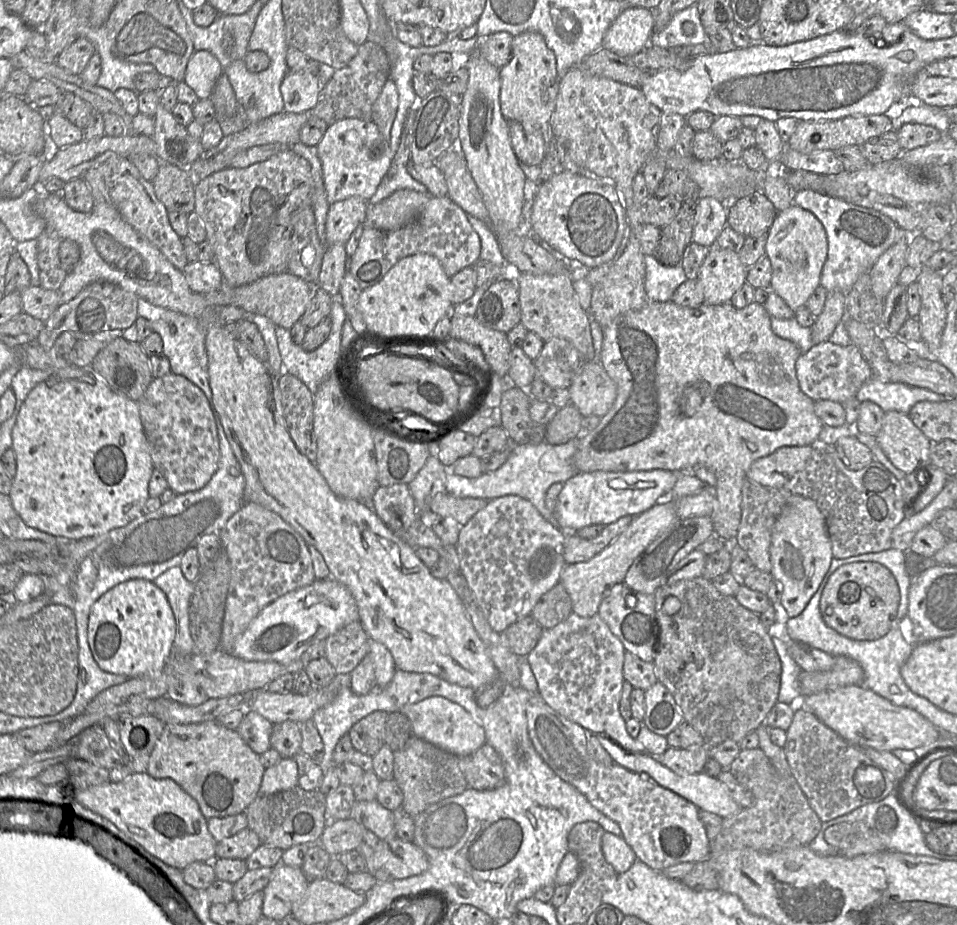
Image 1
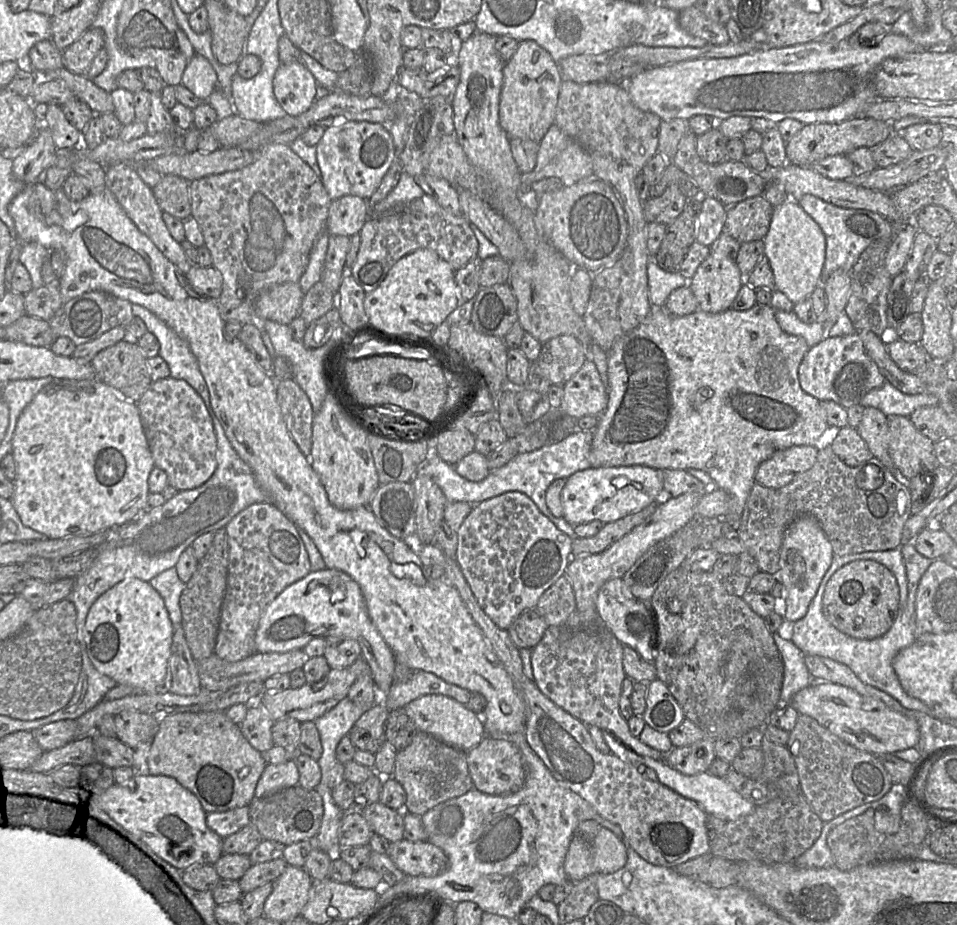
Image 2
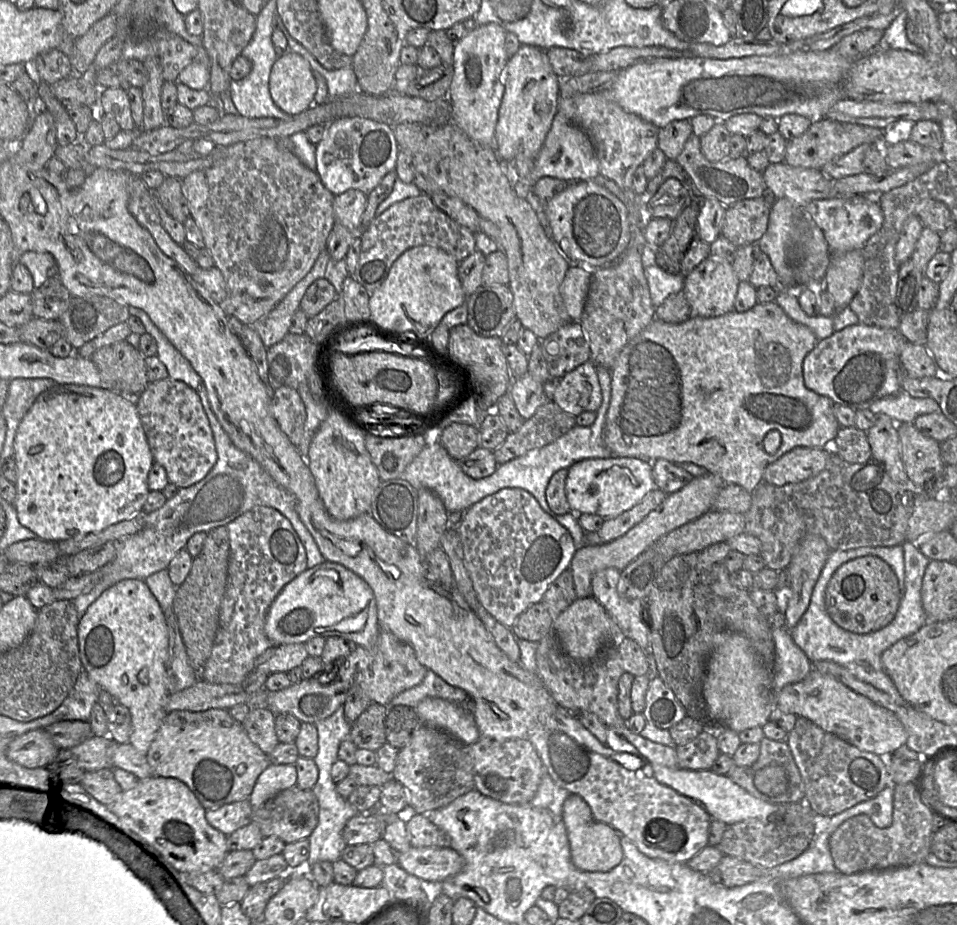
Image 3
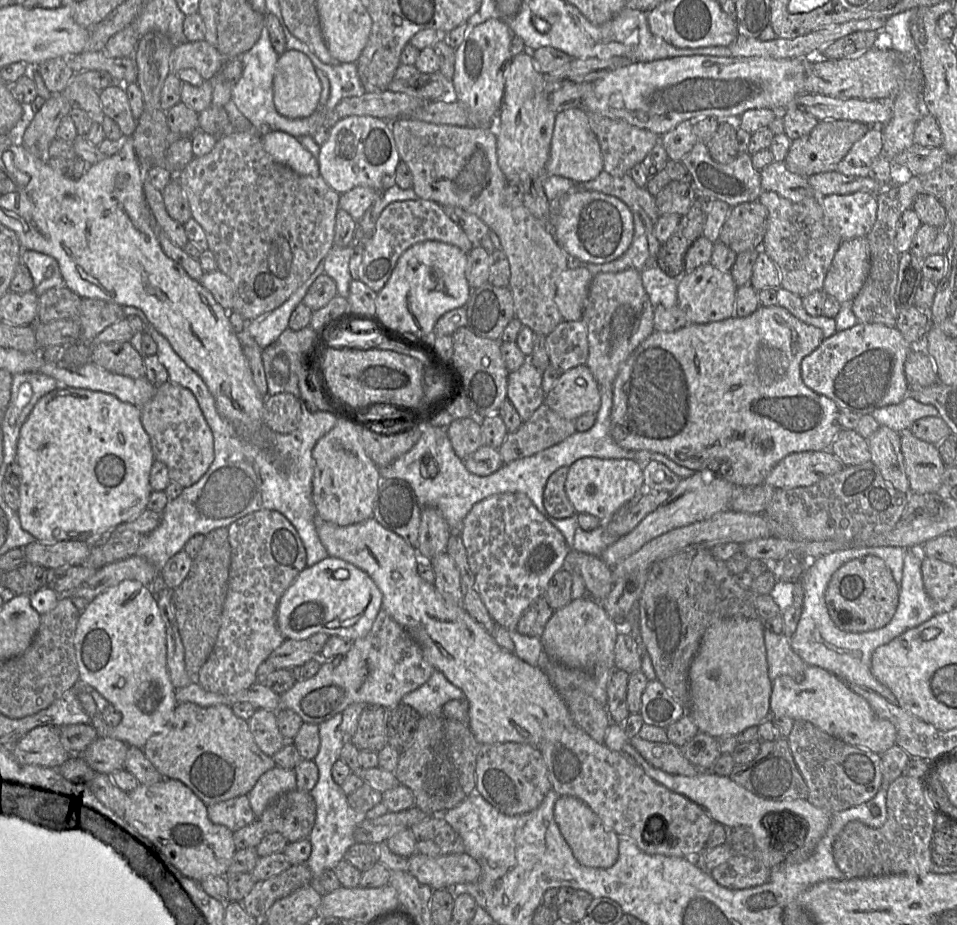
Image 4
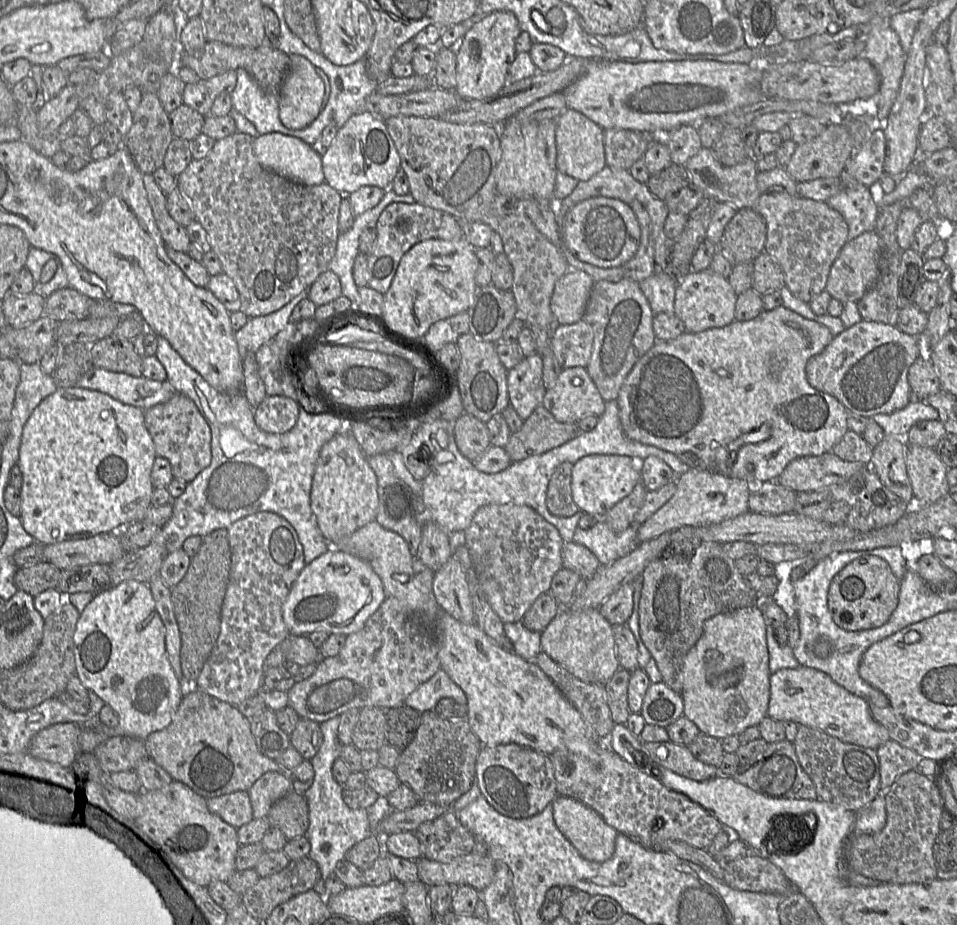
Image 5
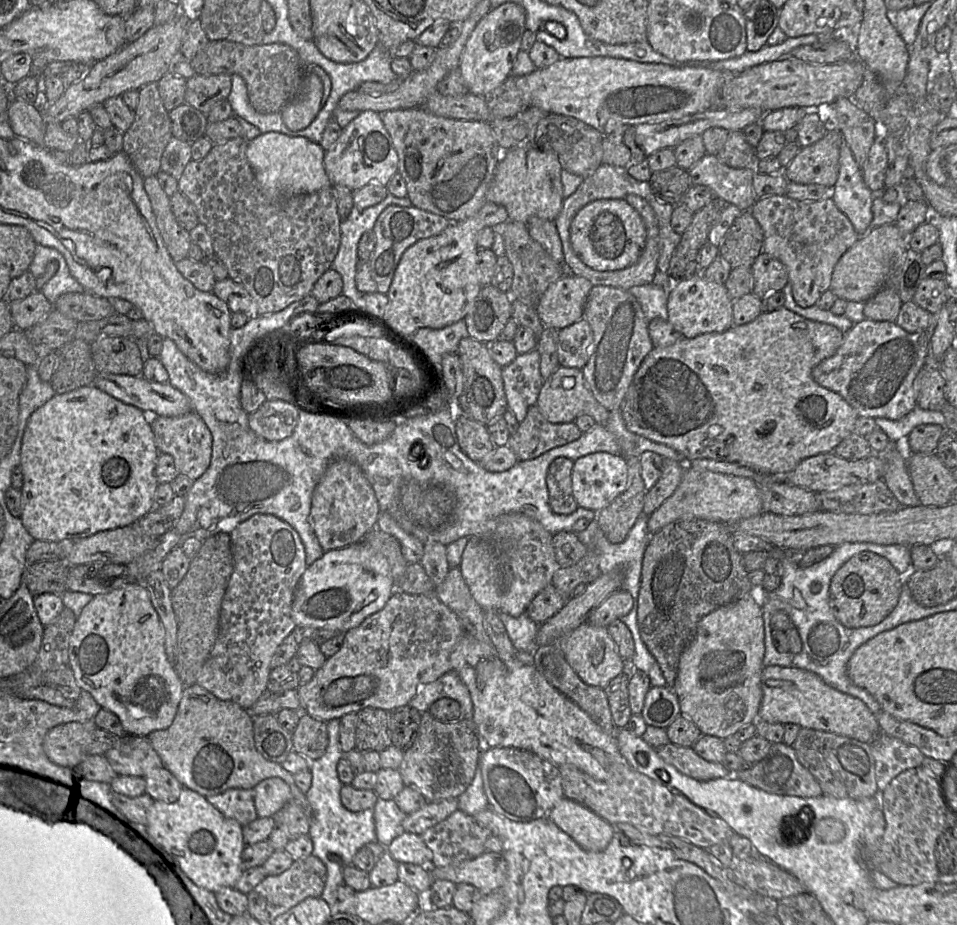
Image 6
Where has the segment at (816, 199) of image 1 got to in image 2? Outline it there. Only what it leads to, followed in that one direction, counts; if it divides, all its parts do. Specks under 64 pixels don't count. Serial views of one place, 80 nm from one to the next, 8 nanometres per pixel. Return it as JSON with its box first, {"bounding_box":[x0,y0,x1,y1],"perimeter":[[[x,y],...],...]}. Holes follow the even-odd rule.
{"bounding_box":[797,194,894,281],"perimeter":[[[807,194],[797,200],[803,210],[810,215],[822,229],[826,238],[826,258],[822,270],[822,281],[838,269],[851,271],[861,253],[876,241],[892,240],[894,227],[882,215],[866,210],[835,206]]]}

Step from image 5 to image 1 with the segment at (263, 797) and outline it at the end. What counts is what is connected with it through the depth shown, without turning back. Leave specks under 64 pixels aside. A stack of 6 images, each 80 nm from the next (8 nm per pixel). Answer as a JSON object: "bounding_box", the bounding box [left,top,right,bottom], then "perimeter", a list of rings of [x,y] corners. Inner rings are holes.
{"bounding_box":[259,758,298,794],"perimeter":[[[281,758],[275,765],[265,769],[259,788],[259,794],[270,794],[287,790],[298,785],[298,765],[294,758]]]}

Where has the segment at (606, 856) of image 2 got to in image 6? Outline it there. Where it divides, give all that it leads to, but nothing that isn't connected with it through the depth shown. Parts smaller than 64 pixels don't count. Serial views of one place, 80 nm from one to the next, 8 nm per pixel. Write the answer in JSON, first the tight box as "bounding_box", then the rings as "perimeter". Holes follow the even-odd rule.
{"bounding_box":[547,797,615,851],"perimeter":[[[566,797],[558,802],[547,816],[587,851],[605,850],[615,833],[615,826],[588,807]]]}

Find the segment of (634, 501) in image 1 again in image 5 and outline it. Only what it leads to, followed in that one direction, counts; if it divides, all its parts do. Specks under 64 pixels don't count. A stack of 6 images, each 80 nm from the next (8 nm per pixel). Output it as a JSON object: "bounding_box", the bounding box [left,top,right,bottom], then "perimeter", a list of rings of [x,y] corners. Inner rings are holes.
{"bounding_box":[571,454,641,518],"perimeter":[[[591,454],[580,458],[573,464],[571,473],[572,499],[579,510],[603,518],[641,480],[638,463],[626,455]]]}

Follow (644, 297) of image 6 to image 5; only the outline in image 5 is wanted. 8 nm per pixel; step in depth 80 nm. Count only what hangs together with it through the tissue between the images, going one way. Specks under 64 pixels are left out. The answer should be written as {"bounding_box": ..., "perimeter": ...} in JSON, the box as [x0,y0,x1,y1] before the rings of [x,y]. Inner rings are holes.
{"bounding_box":[638,273,677,316],"perimeter":[[[654,273],[638,282],[647,298],[653,316],[659,313],[674,314],[674,298],[677,283],[666,273]]]}

